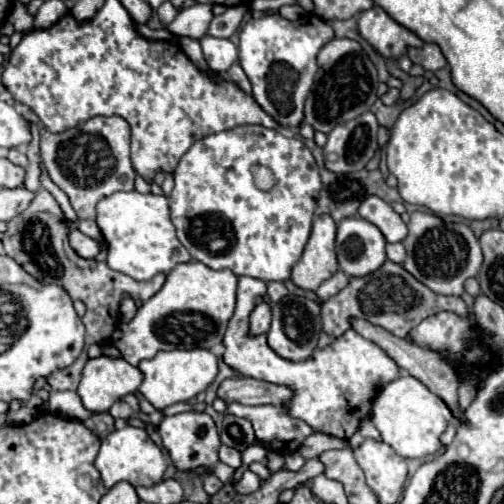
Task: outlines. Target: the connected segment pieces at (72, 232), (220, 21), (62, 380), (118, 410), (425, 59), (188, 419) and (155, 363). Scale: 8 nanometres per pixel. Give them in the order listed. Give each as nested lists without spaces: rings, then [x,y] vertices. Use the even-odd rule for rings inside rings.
[[[65,220],[65,226],[69,230],[69,244],[71,248],[81,256],[81,258],[95,258],[95,254],[99,252],[99,246],[95,240],[91,240],[89,236],[85,236],[79,228],[77,228],[77,222],[71,222],[71,220]]]
[[[231,6],[231,8],[227,8],[225,14],[213,16],[207,34],[215,36],[215,38],[229,38],[239,28],[245,10],[247,10],[245,6]]]
[[[87,348],[81,352],[81,356],[67,368],[61,368],[61,370],[55,370],[47,380],[49,380],[49,386],[53,390],[77,390],[79,386],[79,380],[81,380],[81,370],[87,362]]]
[[[127,394],[125,398],[117,400],[117,402],[111,406],[111,410],[109,410],[109,414],[111,414],[113,418],[123,418],[123,420],[131,418],[131,416],[137,414],[137,412],[139,412],[139,404],[137,404],[137,398],[135,398],[133,394]]]
[[[423,44],[423,48],[407,48],[407,56],[413,64],[421,64],[425,70],[439,70],[447,64],[437,44]]]
[[[183,412],[175,416],[165,416],[163,422],[159,424],[159,436],[163,440],[163,448],[167,452],[169,462],[179,470],[179,472],[195,472],[197,468],[205,468],[205,474],[213,474],[224,484],[231,482],[234,469],[229,468],[217,458],[221,440],[215,430],[215,422],[211,416],[205,412]]]
[[[171,350],[157,352],[155,358],[143,360],[139,364],[143,372],[143,382],[139,392],[157,408],[167,408],[175,402],[187,402],[203,392],[217,376],[217,356],[211,350]]]

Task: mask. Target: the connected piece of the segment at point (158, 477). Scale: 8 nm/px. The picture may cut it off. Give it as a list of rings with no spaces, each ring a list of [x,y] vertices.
[[[125,426],[121,430],[113,430],[109,436],[101,440],[101,450],[97,454],[95,468],[101,472],[101,480],[105,488],[113,488],[121,480],[131,482],[133,486],[155,486],[163,480],[167,458],[143,428]]]

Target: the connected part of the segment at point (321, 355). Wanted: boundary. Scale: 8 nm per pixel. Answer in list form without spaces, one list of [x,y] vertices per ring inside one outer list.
[[[239,276],[237,308],[229,320],[223,338],[225,362],[243,376],[287,386],[293,392],[293,396],[283,404],[289,416],[307,422],[313,428],[313,432],[323,432],[341,440],[349,440],[357,432],[361,420],[369,418],[377,390],[399,378],[399,366],[379,346],[365,340],[361,334],[355,334],[355,330],[347,330],[325,348],[315,348],[313,354],[301,362],[281,358],[267,344],[265,334],[261,336],[247,334],[249,314],[263,300],[265,290],[267,284],[263,280]]]

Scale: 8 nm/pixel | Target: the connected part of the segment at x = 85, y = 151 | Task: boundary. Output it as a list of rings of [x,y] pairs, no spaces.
[[[95,116],[83,126],[41,136],[41,158],[51,180],[69,196],[79,220],[95,218],[99,198],[119,190],[133,190],[135,170],[129,160],[129,124],[121,116]]]

